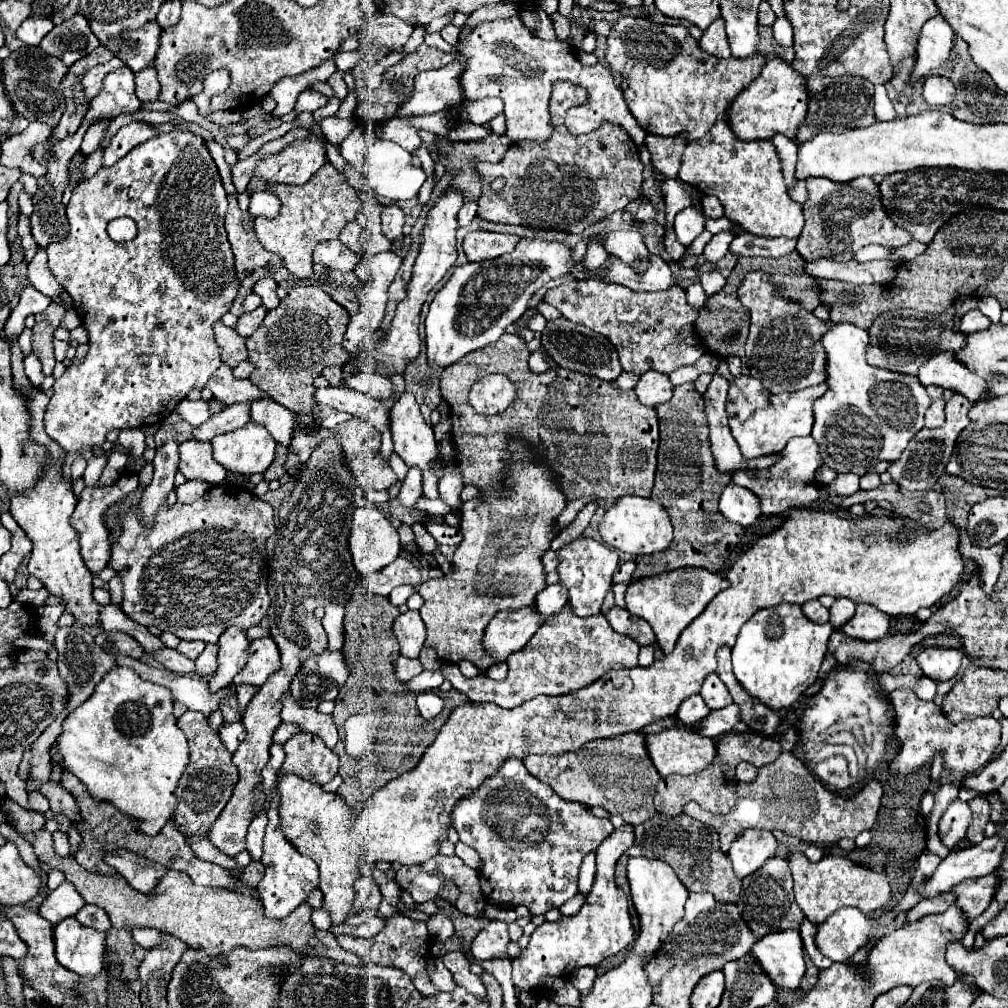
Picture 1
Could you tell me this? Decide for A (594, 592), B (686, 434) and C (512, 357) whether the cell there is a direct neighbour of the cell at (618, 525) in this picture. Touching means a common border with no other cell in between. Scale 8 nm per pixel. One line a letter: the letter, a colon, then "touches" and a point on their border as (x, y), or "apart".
A: touches (609, 546)
B: touches (671, 525)
C: touches (631, 495)

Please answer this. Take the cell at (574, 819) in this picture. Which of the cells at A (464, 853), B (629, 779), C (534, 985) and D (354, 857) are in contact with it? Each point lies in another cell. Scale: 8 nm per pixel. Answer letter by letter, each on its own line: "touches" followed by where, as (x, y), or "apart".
A: touches (475, 851)
B: touches (551, 787)
C: touches (604, 839)
D: touches (481, 784)

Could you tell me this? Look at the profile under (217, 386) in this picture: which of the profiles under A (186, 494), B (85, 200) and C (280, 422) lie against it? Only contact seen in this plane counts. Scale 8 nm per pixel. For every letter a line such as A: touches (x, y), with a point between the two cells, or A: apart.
A: apart
B: touches (213, 374)
C: touches (259, 399)

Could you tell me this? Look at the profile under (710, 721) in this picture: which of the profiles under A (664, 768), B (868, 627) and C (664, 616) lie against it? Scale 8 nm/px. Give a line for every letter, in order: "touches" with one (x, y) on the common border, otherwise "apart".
A: touches (700, 733)
B: apart
C: apart

